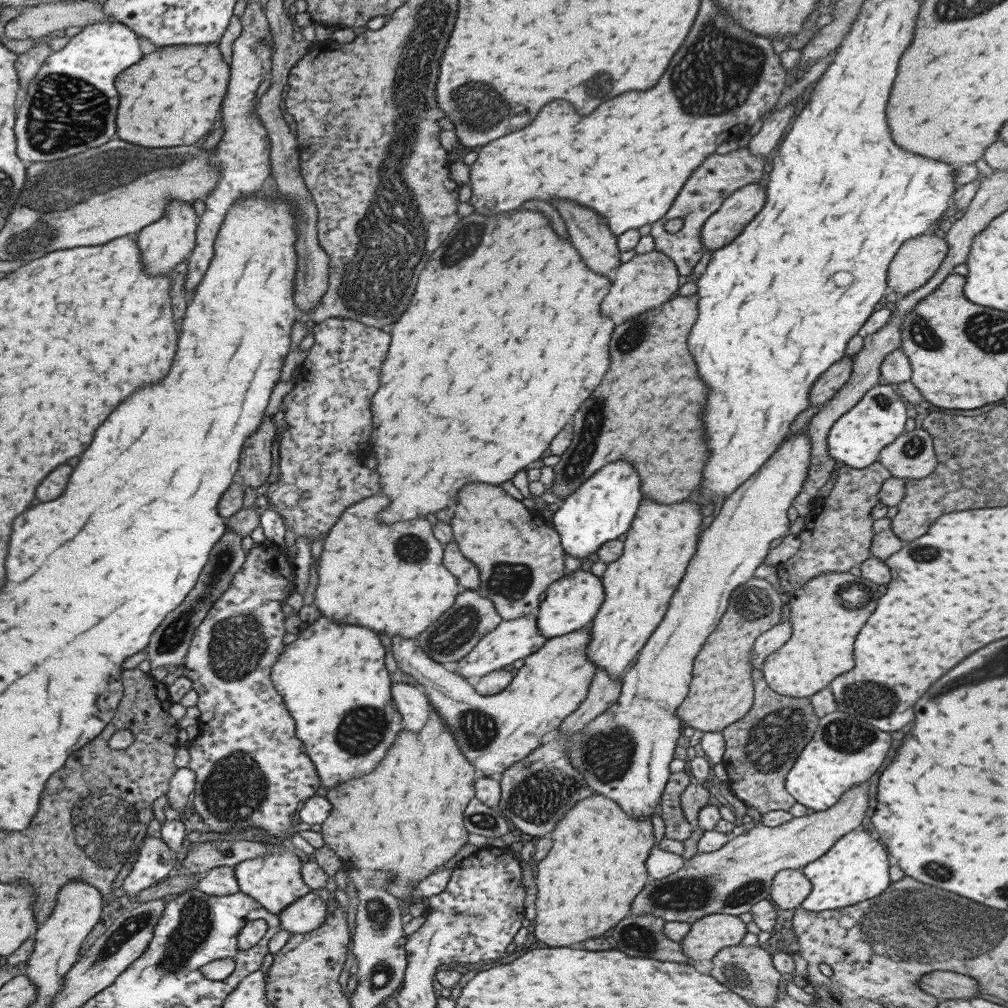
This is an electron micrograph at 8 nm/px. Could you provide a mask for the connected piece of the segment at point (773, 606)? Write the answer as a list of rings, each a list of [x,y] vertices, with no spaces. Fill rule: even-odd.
[[[754,576],[732,592],[716,632],[706,640],[704,650],[696,656],[689,693],[676,711],[682,723],[705,733],[722,732],[747,715],[754,702],[748,654],[754,640],[778,624],[782,604],[778,591],[765,579]]]

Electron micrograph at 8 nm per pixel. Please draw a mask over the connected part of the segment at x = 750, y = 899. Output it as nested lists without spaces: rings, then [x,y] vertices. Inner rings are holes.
[[[868,782],[860,784],[860,788],[857,784],[856,788],[853,786],[844,792],[838,803],[828,810],[810,811],[809,814],[794,817],[786,824],[772,828],[762,825],[760,823],[762,814],[756,808],[746,805],[746,814],[753,819],[753,825],[732,834],[731,840],[714,852],[696,853],[692,858],[685,860],[683,868],[669,878],[650,880],[631,900],[631,909],[625,918],[640,916],[641,914],[653,914],[668,922],[682,921],[692,924],[703,916],[713,914],[740,916],[744,912],[749,912],[756,902],[764,899],[770,900],[771,881],[776,873],[788,869],[801,870],[828,852],[828,849],[834,846],[834,843],[847,832],[862,829],[862,820],[866,816],[866,810],[870,808],[868,788],[870,788]]]

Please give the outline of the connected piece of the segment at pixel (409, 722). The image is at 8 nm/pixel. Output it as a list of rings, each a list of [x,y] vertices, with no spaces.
[[[391,683],[391,695],[402,715],[403,728],[419,731],[430,714],[430,702],[423,690],[406,683]]]

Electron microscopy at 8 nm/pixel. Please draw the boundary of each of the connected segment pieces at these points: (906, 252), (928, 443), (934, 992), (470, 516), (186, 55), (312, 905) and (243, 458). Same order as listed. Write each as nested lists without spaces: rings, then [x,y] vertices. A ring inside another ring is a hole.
[[[932,231],[907,240],[888,268],[888,292],[903,297],[924,286],[942,266],[947,252],[945,239]]]
[[[918,425],[884,447],[877,461],[882,463],[894,478],[922,479],[936,468],[937,455],[933,438]]]
[[[934,971],[925,974],[919,982],[921,990],[939,1000],[972,999],[979,988],[971,976],[950,971]]]
[[[470,482],[458,494],[450,534],[459,551],[481,572],[477,593],[495,604],[503,620],[536,613],[540,596],[555,580],[565,576],[565,550],[558,531],[540,512],[526,501],[508,495],[501,486]]]
[[[216,41],[168,46],[146,54],[116,80],[122,106],[116,116],[118,136],[146,148],[194,144],[218,120],[230,75],[231,67],[222,59]]]
[[[318,891],[310,892],[279,912],[280,928],[292,935],[310,932],[322,924],[326,911],[325,895]]]
[[[263,416],[262,426],[248,438],[239,458],[237,481],[257,489],[268,480],[272,470],[272,441],[276,434],[274,419]]]

